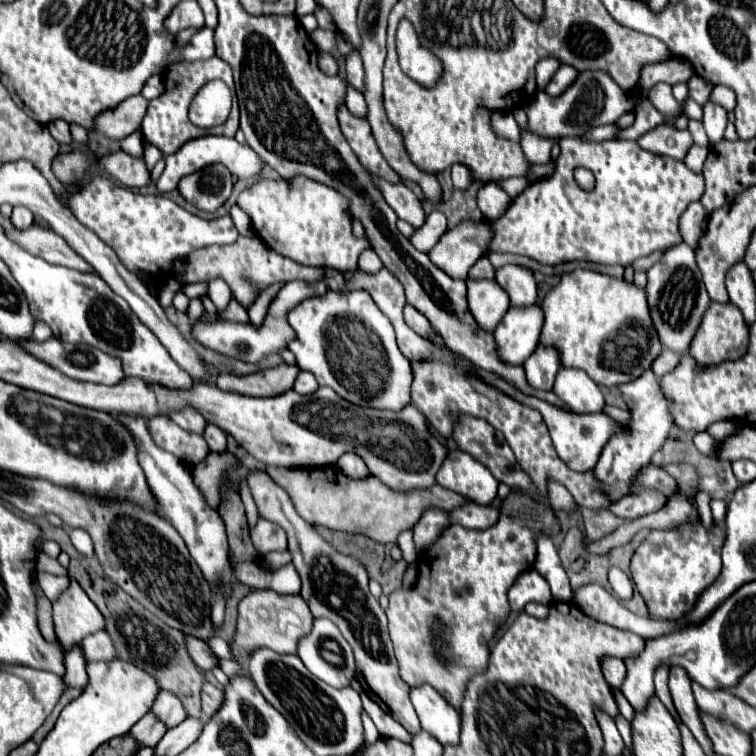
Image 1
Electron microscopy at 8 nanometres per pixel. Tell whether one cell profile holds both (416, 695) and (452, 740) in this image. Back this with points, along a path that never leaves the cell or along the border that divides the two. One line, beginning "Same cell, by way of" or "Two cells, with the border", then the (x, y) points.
Same cell, by way of (441, 718)

